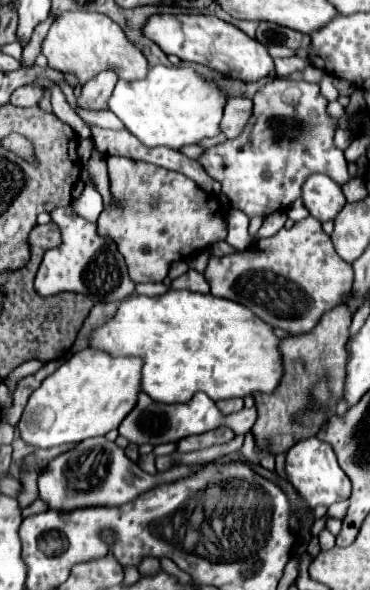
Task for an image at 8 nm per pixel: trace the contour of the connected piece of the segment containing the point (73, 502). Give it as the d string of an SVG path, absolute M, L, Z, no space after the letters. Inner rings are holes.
M104 437L86 439L68 453L52 459L38 477L40 499L44 499L50 509L122 505L134 501L140 493L146 493L152 487L156 487L156 477L144 473L116 443L106 441Z

